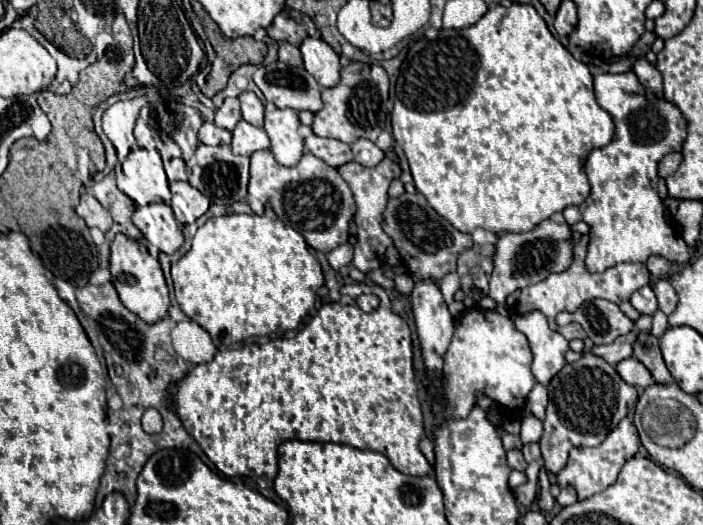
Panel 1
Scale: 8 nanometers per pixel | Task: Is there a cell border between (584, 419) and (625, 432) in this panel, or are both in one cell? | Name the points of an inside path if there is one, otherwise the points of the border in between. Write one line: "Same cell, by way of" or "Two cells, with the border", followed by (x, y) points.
Two cells, with the border (554, 477), (567, 465), (570, 451), (573, 448), (599, 446), (599, 444), (602, 444), (607, 439), (607, 436), (619, 425), (623, 418), (630, 416)

